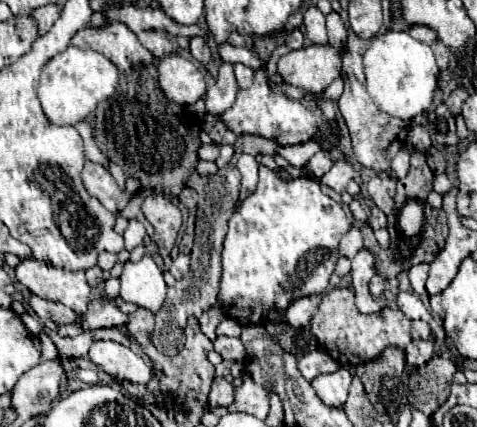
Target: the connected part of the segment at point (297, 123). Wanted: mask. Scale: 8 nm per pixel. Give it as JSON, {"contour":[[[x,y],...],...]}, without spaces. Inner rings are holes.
{"contour":[[[258,70],[254,76],[254,84],[246,90],[240,90],[236,96],[236,102],[230,110],[214,116],[214,114],[206,114],[202,118],[202,130],[210,132],[214,122],[226,122],[226,128],[230,128],[234,134],[254,134],[254,136],[264,136],[274,140],[276,144],[282,146],[292,146],[292,144],[300,144],[300,142],[308,142],[318,126],[316,126],[316,118],[312,116],[310,108],[302,106],[298,100],[288,98],[278,86],[282,84],[282,78],[276,76],[268,76],[268,72]]]}

